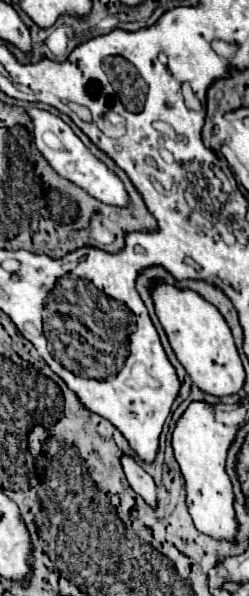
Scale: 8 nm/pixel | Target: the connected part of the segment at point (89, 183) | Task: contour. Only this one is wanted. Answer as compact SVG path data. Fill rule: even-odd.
M28 109L28 113L34 119L34 143L40 149L40 153L48 159L48 163L58 171L58 175L80 185L102 203L108 203L108 205L128 203L128 195L122 181L84 147L84 143L74 135L74 131L60 117L50 115L48 111L40 111L40 109Z

